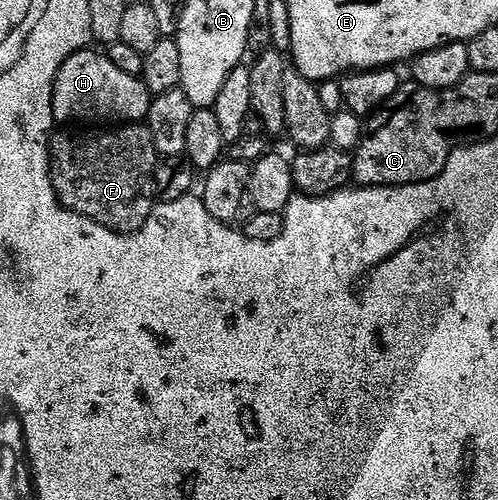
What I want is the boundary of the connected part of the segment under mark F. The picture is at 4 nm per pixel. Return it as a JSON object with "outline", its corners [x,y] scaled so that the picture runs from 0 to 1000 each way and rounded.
{"outline":[[[285,246],[235,256],[237,272],[207,278],[165,278],[124,258],[100,274],[100,360],[116,404],[135,422],[151,422],[191,438],[219,462],[265,470],[293,448],[293,436],[313,412],[309,340],[321,312],[301,264]]]}

